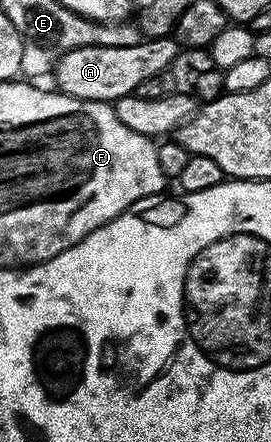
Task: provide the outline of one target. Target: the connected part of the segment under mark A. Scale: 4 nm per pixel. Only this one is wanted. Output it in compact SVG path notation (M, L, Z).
M173 37L146 38L131 47L76 47L58 59L52 78L58 81L57 89L63 94L89 102L112 104L118 98L135 93L140 84L144 84L144 80L168 68L179 49Z

